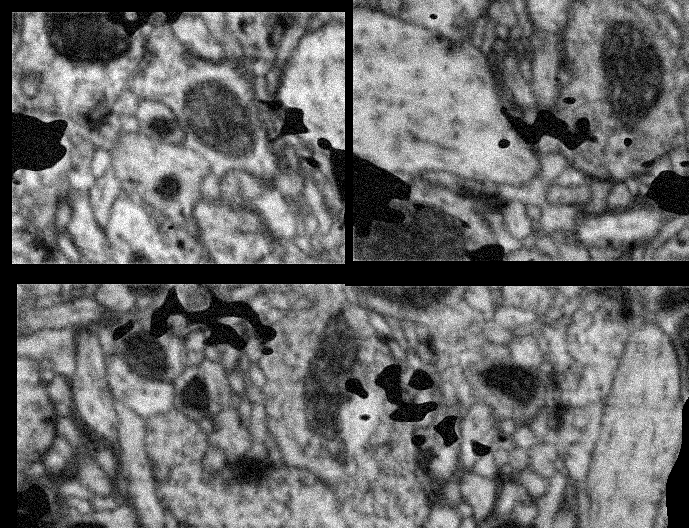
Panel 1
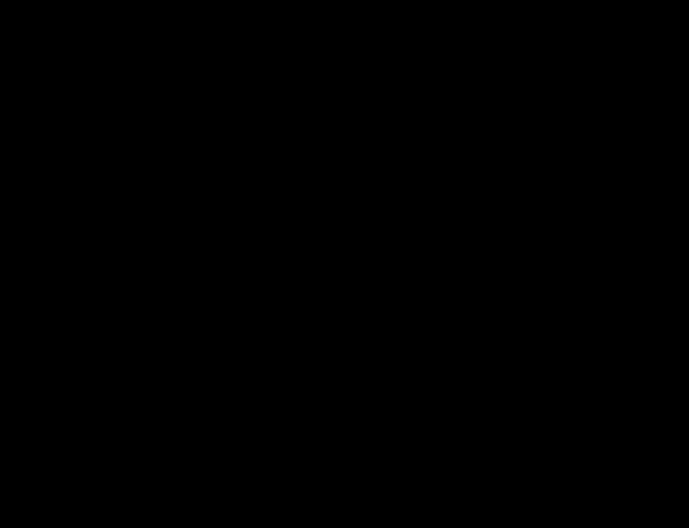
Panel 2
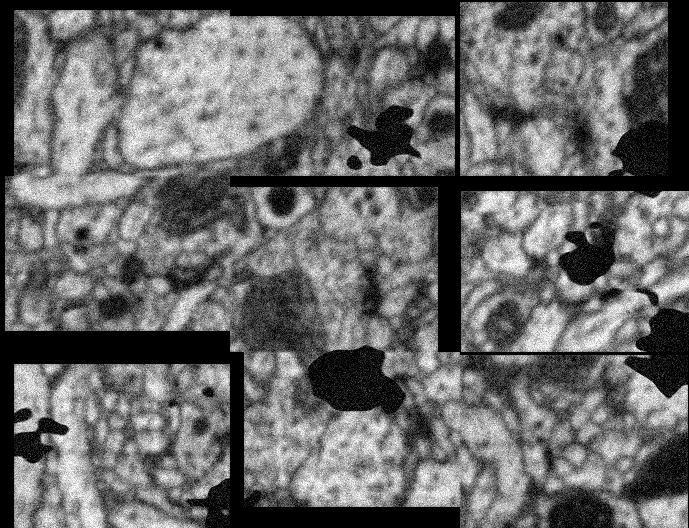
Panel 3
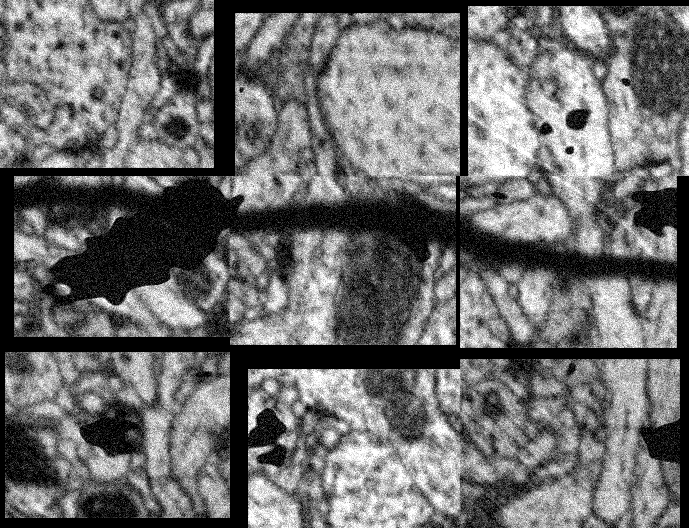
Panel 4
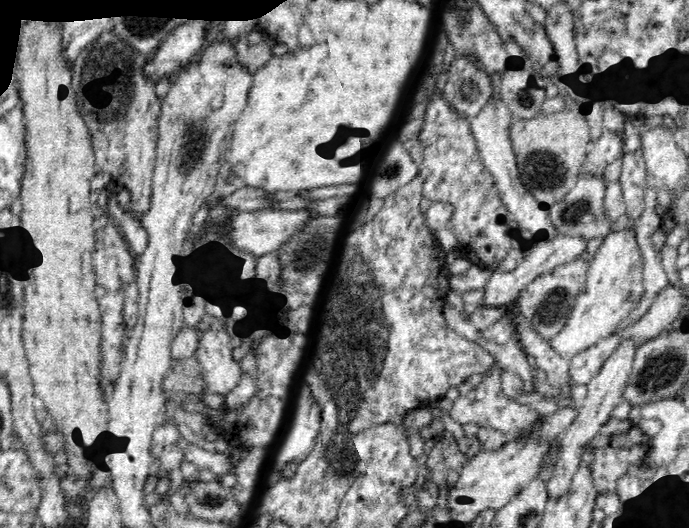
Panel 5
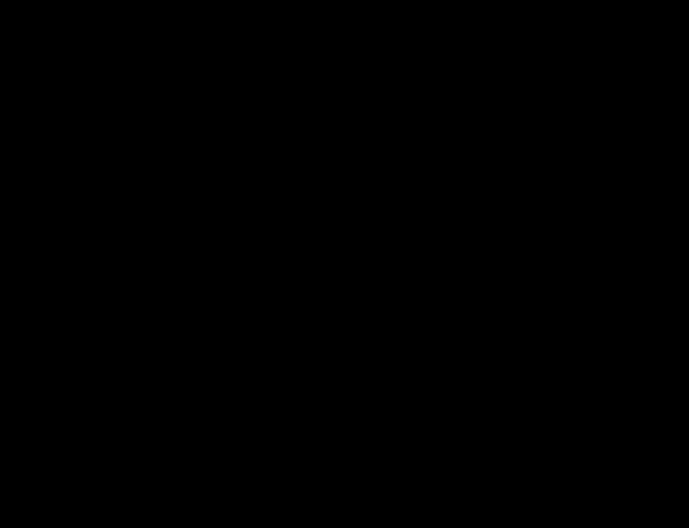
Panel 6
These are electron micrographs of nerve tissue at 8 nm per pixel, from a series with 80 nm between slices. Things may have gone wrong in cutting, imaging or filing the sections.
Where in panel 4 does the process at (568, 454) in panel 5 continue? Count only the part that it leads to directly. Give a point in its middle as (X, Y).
(128, 357)

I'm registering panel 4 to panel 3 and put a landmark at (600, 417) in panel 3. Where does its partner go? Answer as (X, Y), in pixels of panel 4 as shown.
(92, 400)

